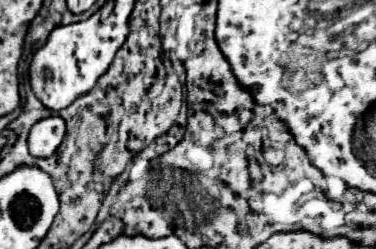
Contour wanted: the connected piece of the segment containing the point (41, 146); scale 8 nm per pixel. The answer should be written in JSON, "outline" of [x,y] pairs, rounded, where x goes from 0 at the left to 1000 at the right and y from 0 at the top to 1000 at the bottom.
{"outline":[[[120,470],[77,526],[77,614],[88,631],[130,631],[162,582],[173,542],[173,486],[162,470]]]}

